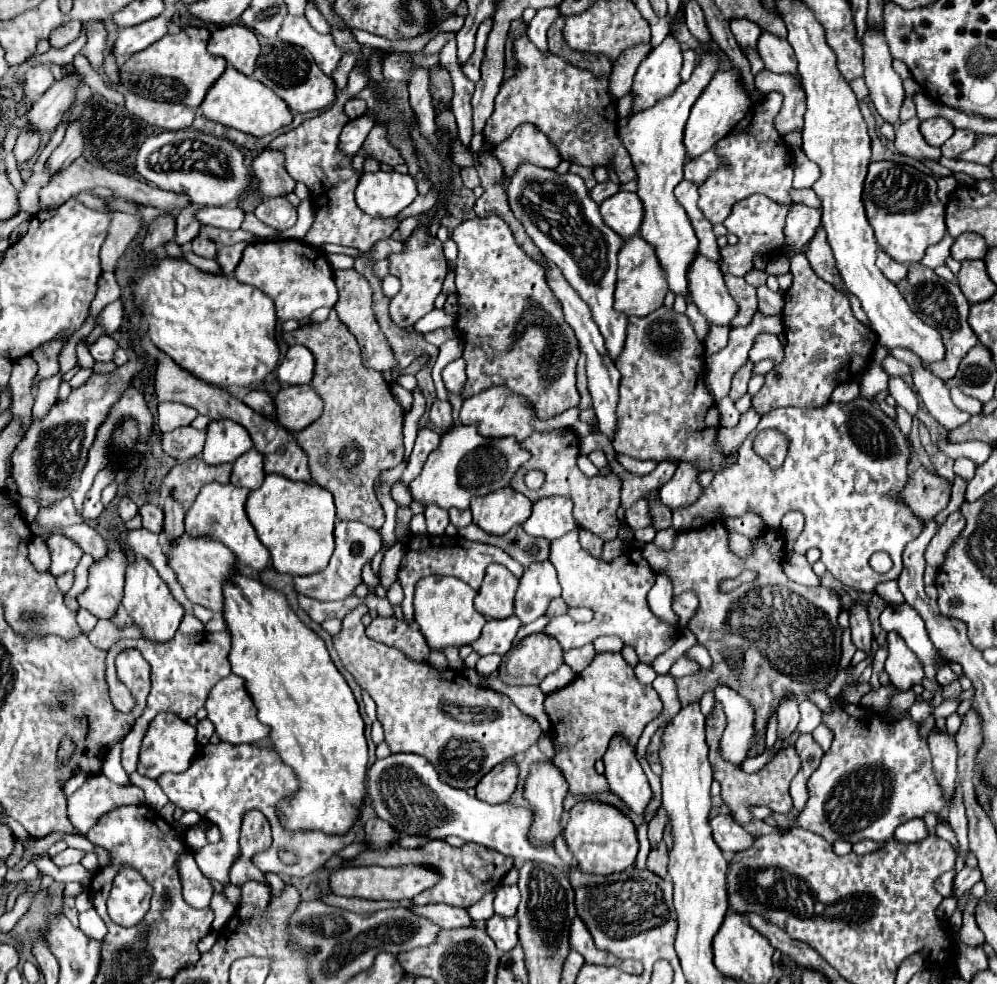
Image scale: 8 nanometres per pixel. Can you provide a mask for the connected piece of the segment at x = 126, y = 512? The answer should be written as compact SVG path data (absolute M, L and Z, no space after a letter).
M123 498L123 500L119 502L119 516L121 516L125 522L129 522L131 518L135 518L135 514L137 514L137 506L135 506L129 498Z

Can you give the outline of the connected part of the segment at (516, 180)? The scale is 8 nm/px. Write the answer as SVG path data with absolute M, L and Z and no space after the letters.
M523 164L511 178L507 196L515 218L523 224L535 246L547 260L561 268L567 282L591 308L593 320L605 338L607 352L615 362L627 338L627 316L613 308L617 254L623 246L621 236L603 222L599 206L591 200L585 182L577 174L567 172L559 176L553 170Z

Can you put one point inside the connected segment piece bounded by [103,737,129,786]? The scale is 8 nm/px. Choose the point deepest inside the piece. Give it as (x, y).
(112, 768)

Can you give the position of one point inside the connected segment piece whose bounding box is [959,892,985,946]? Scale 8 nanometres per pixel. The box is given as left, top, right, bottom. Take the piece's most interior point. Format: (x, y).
(970, 934)

